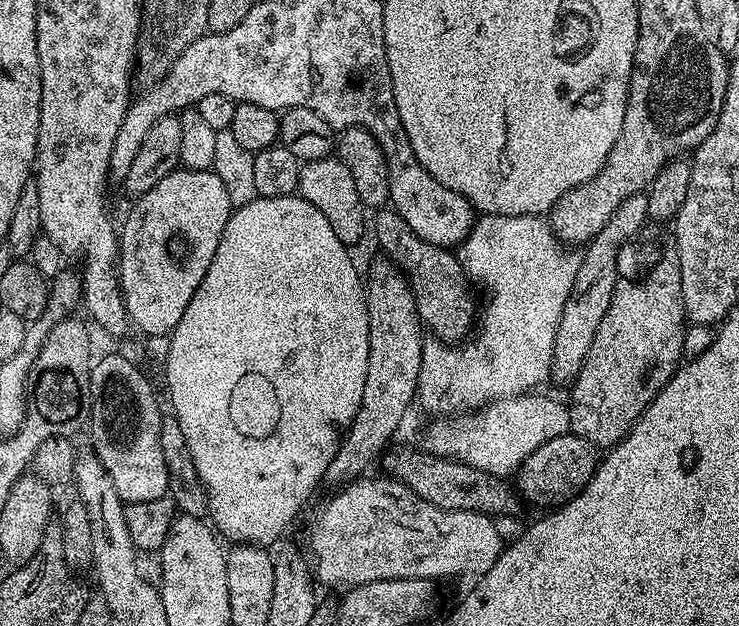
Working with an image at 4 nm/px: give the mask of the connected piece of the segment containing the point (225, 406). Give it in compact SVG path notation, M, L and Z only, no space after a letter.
M298 194L283 196L282 198L266 198L265 196L252 200L246 205L237 207L233 211L232 217L226 222L226 230L222 230L222 242L218 242L218 250L214 254L214 262L210 262L210 270L206 278L202 278L202 286L194 290L194 298L190 298L190 306L186 306L186 314L182 314L182 322L168 336L168 396L172 399L171 415L178 418L178 426L182 426L182 434L186 434L186 446L190 446L190 458L194 458L194 470L198 470L198 478L202 478L204 489L208 495L208 510L210 513L210 523L217 533L225 541L232 540L233 545L254 544L257 546L275 545L281 539L280 535L291 526L296 520L296 515L308 504L308 499L316 492L316 487L324 484L324 475L330 466L330 462L335 458L336 451L344 434L354 422L354 414L358 414L358 406L362 402L362 390L366 386L366 370L368 369L368 355L370 354L370 326L368 325L368 298L366 295L366 284L362 279L362 272L356 269L356 264L352 261L349 245L338 242L338 237L334 235L334 229L330 227L330 222L326 222L322 210L318 206L310 206Z

